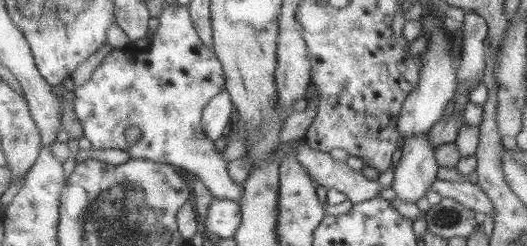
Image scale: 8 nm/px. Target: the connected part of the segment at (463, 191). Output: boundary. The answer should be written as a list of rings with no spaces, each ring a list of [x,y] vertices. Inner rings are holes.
[[[435,180],[430,187],[440,197],[455,199],[465,208],[469,208],[479,214],[481,218],[487,215],[491,219],[494,217],[492,202],[477,184],[471,184],[469,181],[459,183]]]

